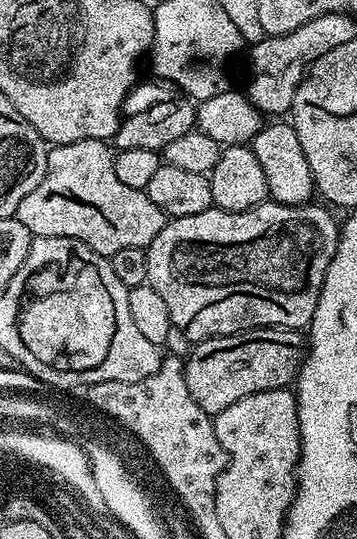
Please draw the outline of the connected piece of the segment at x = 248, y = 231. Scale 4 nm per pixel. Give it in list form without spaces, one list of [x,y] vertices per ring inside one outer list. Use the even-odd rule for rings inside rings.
[[[265,201],[257,207],[245,211],[223,211],[213,205],[202,213],[194,213],[194,217],[178,217],[165,222],[163,229],[154,237],[147,247],[148,253],[148,284],[161,295],[170,313],[170,321],[177,332],[180,331],[195,345],[204,339],[213,339],[219,335],[233,335],[239,331],[252,331],[255,327],[283,327],[285,329],[304,329],[312,322],[314,309],[318,309],[318,297],[322,293],[322,281],[326,277],[326,269],[330,269],[330,261],[338,249],[341,224],[331,215],[327,206],[315,207],[315,202],[300,203],[298,206],[289,203]]]

